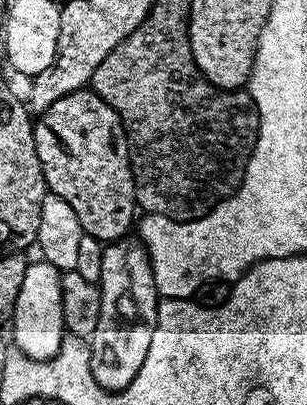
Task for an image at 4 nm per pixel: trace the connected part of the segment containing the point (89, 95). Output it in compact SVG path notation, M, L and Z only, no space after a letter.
M91 89L72 91L59 97L59 101L55 101L44 113L36 116L33 136L46 188L52 194L63 197L63 201L67 201L67 205L75 209L75 217L79 217L82 232L97 239L102 245L126 238L132 227L134 230L139 208L129 164L129 146L119 113L115 113L115 109L111 109L111 105L107 105L107 101L103 101L103 97L99 97Z

